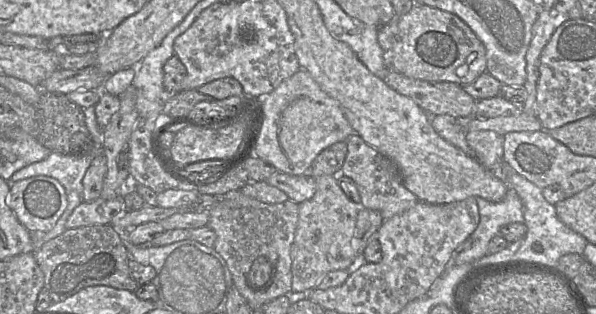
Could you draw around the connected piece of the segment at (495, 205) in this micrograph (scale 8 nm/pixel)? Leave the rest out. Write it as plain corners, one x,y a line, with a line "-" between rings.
509,187
500,202
490,202
475,197
480,220
476,230
471,234
472,245
459,253
453,260
454,265
475,262
487,255
490,240
499,234
500,228
512,222
524,223
523,205
517,192

